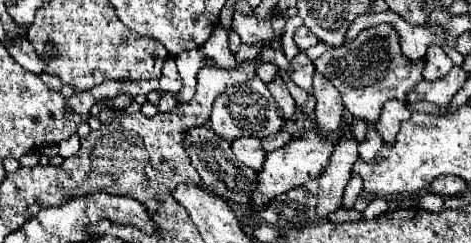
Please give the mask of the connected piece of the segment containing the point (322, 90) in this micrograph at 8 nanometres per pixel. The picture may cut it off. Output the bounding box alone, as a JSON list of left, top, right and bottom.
[313,72,343,132]

